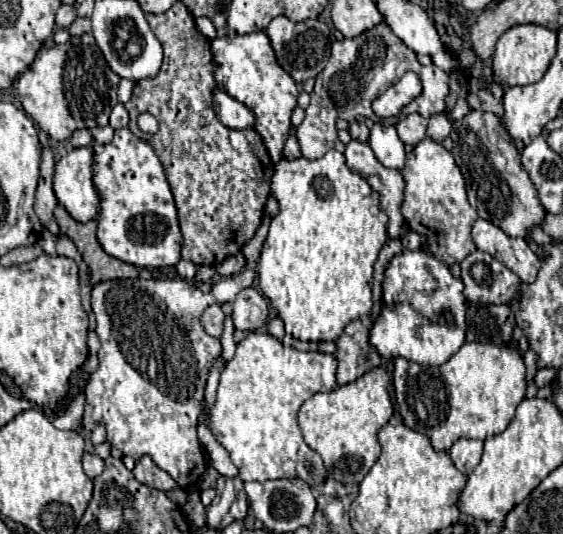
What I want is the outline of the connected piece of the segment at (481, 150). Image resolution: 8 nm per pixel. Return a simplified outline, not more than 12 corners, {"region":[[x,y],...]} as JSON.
{"region":[[494,113],[452,121],[468,201],[510,237],[544,219]]}

